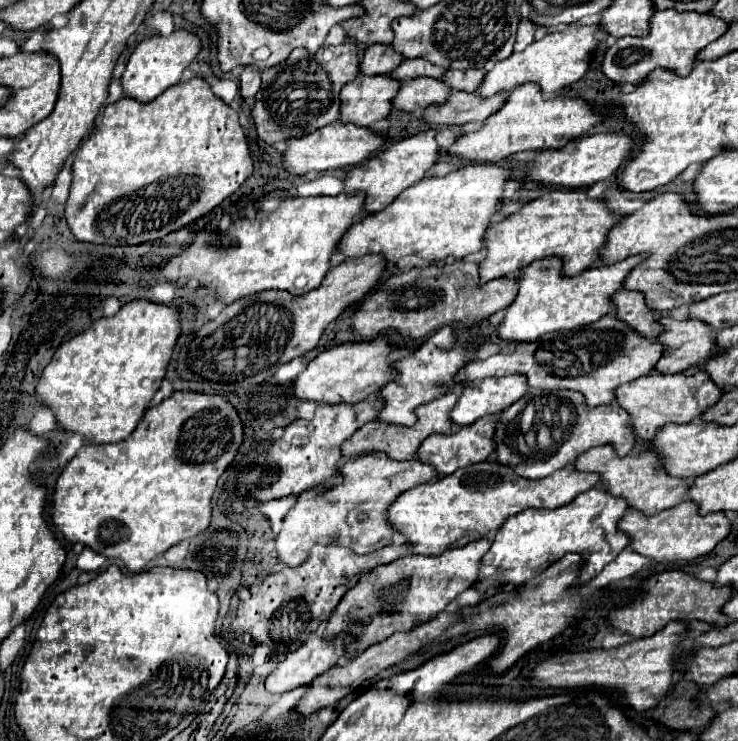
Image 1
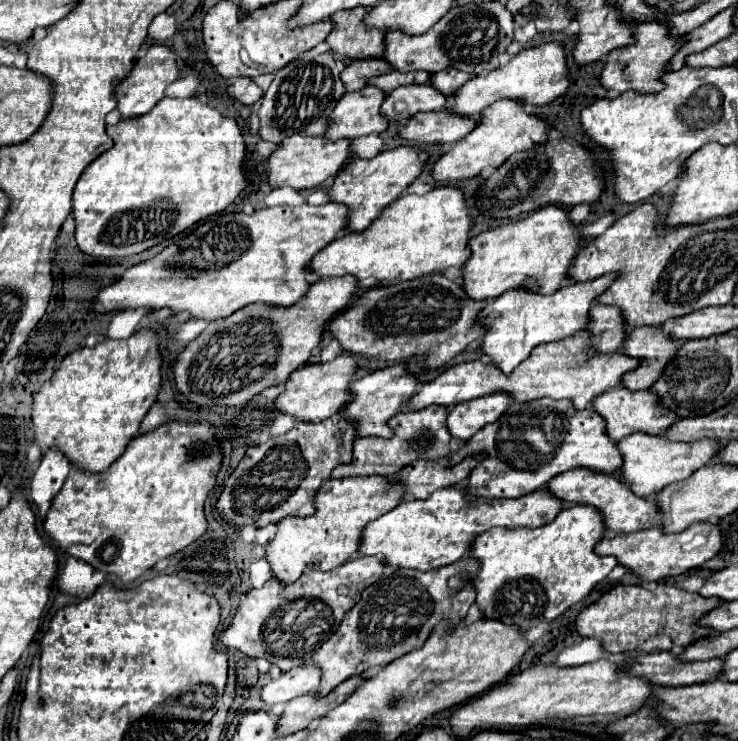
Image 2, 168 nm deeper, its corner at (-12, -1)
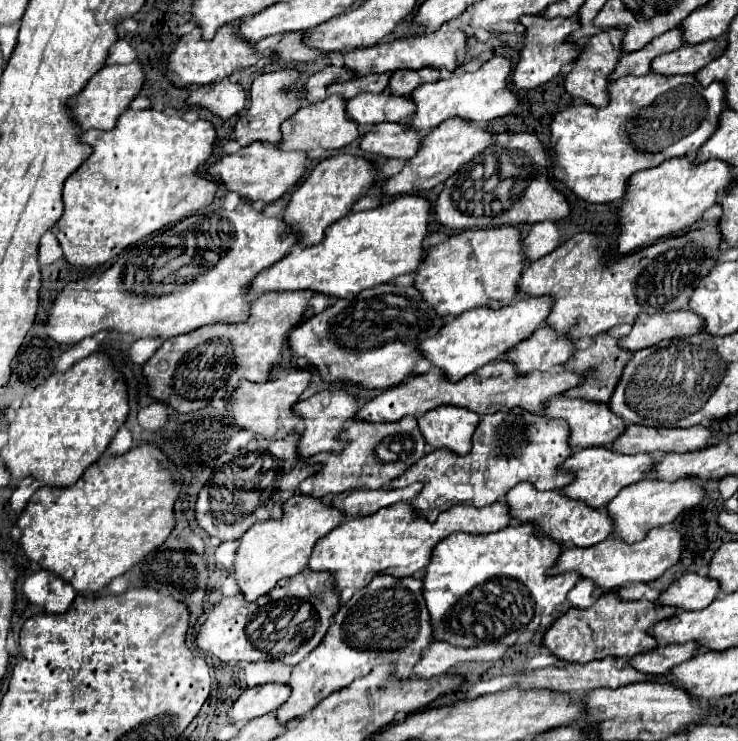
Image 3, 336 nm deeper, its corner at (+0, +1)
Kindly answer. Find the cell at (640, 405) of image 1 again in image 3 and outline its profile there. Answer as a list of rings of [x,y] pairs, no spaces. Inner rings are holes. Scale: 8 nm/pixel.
[[[554,397],[548,399],[544,405],[542,415],[550,417],[550,419],[564,419],[570,427],[570,447],[604,447],[610,445],[626,427],[626,423],[622,419],[618,419],[616,415],[612,415],[612,411],[608,411],[606,403],[590,403],[590,401],[582,401],[582,399],[564,399],[564,397]]]

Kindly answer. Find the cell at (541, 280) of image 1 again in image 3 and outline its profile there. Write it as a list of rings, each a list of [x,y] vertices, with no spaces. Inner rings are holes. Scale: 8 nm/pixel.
[[[532,297],[532,299],[520,299],[496,311],[486,307],[466,311],[454,319],[448,319],[448,323],[434,337],[420,343],[420,355],[428,359],[434,367],[438,367],[446,379],[460,381],[462,377],[498,359],[510,347],[532,335],[532,331],[536,331],[542,325],[544,317],[550,313],[550,307],[552,303],[548,297],[540,299]]]

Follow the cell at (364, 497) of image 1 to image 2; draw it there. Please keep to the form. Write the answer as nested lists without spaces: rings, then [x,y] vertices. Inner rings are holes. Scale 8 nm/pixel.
[[[380,475],[372,477],[342,477],[342,479],[328,479],[316,493],[316,513],[310,517],[286,517],[278,523],[278,545],[282,547],[266,547],[266,557],[272,563],[272,573],[290,583],[296,581],[304,565],[318,565],[322,571],[330,571],[352,557],[356,557],[360,549],[360,533],[364,531],[364,525],[374,521],[376,517],[388,513],[396,505],[400,505],[404,497],[404,489],[396,485],[396,481]],[[288,541],[306,541],[300,543],[300,547],[292,545],[288,547]]]

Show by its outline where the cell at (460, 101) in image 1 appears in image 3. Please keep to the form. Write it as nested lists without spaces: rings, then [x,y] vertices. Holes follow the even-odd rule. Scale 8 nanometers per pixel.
[[[378,123],[360,139],[360,149],[386,159],[410,159],[420,147],[422,135],[402,123]]]

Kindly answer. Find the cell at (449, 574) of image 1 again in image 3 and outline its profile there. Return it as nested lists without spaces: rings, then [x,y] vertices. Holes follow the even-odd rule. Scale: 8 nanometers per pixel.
[[[374,577],[368,587],[356,591],[352,599],[334,615],[328,633],[322,643],[292,669],[288,681],[290,697],[280,709],[276,719],[286,725],[304,717],[324,697],[340,691],[356,677],[368,675],[376,665],[394,663],[394,679],[404,679],[412,673],[412,667],[420,661],[422,649],[432,643],[430,615],[422,597],[422,581],[414,577]]]

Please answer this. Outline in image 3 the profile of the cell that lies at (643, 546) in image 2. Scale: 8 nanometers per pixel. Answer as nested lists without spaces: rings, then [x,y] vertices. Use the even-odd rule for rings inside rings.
[[[660,527],[660,529],[648,531],[648,535],[642,541],[636,541],[632,545],[616,537],[610,537],[608,541],[602,541],[592,547],[564,549],[558,557],[558,563],[554,563],[548,575],[576,571],[582,579],[592,579],[600,589],[612,591],[612,589],[624,587],[626,583],[650,583],[658,579],[678,559],[680,559],[680,535],[670,527]]]

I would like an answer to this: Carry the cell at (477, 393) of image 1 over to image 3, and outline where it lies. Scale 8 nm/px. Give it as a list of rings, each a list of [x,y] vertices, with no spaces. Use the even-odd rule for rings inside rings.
[[[436,407],[418,419],[424,441],[434,449],[448,449],[454,455],[470,451],[470,437],[478,427],[480,417],[464,407]]]

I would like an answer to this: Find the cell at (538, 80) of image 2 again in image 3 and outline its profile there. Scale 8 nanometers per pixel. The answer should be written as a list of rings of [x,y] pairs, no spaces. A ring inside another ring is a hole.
[[[492,57],[478,71],[462,73],[462,75],[452,73],[448,79],[440,79],[430,85],[416,87],[416,91],[412,91],[410,95],[410,99],[416,105],[416,111],[412,113],[406,125],[414,131],[428,131],[438,127],[444,119],[450,117],[460,117],[464,121],[474,121],[474,123],[488,123],[492,119],[508,115],[518,105],[518,97],[508,83],[510,71],[512,71],[510,59]]]

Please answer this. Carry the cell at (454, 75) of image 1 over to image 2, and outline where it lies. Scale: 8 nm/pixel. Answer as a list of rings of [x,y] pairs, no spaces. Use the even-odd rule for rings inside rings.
[[[444,69],[432,75],[432,85],[446,95],[454,95],[470,79],[474,79],[470,73],[460,73],[458,69]]]

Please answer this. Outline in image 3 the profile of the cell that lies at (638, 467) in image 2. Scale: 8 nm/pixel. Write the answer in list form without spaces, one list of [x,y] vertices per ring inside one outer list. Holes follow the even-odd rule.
[[[588,447],[588,449],[576,449],[576,453],[572,453],[562,465],[560,469],[568,471],[574,475],[572,483],[568,483],[568,487],[562,489],[564,497],[574,499],[574,501],[584,501],[586,505],[600,509],[604,507],[608,501],[612,501],[612,497],[618,495],[620,489],[624,489],[630,483],[636,483],[644,477],[648,477],[648,473],[652,471],[652,457],[638,453],[638,455],[620,455],[614,453],[608,447]]]

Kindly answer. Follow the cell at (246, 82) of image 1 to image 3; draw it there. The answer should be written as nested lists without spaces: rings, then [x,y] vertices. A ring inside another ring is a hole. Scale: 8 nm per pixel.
[[[224,79],[218,83],[192,87],[190,95],[186,97],[186,105],[206,109],[220,119],[230,119],[244,109],[246,93],[242,85]]]

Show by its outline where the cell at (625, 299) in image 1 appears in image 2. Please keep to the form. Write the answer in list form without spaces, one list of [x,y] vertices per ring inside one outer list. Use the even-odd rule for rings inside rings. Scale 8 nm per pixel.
[[[594,305],[590,311],[590,327],[592,343],[602,353],[616,353],[620,345],[628,339],[628,325],[624,325],[624,317],[620,317],[620,309],[616,305]]]

